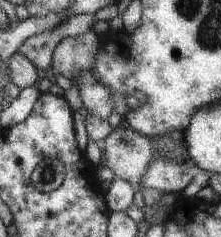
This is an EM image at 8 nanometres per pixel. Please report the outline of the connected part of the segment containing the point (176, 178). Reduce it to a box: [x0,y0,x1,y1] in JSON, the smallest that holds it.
[138,158,195,194]

